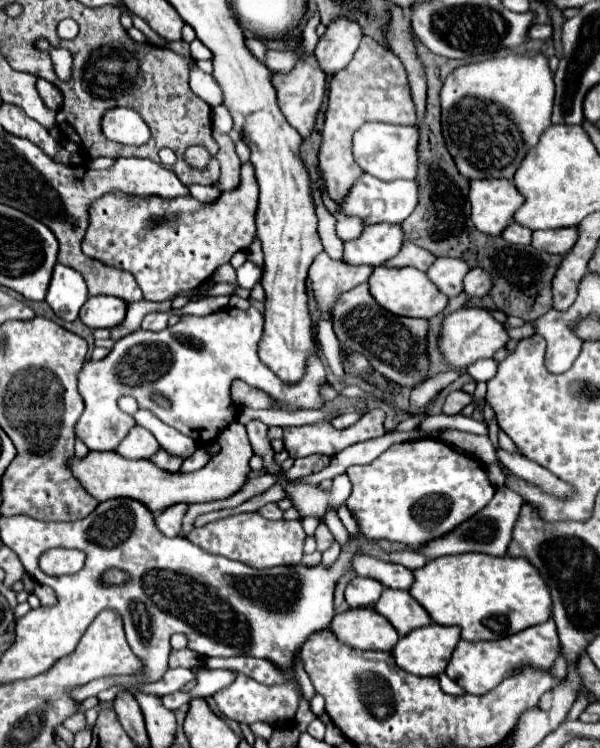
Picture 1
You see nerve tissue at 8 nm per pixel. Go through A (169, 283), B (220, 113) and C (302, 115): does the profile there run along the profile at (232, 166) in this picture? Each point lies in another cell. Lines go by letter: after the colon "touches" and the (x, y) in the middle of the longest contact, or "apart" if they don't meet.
A: touches (237, 184)
B: touches (220, 131)
C: apart

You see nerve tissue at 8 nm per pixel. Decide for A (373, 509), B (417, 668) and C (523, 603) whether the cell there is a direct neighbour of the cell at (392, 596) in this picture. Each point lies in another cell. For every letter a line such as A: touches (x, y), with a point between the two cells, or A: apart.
A: apart
B: touches (415, 629)
C: touches (420, 605)

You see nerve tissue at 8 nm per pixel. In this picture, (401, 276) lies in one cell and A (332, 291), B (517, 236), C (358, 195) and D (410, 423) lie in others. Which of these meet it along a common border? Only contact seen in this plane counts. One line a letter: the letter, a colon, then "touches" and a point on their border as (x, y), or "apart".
A: touches (369, 274)
B: apart
C: apart
D: apart

